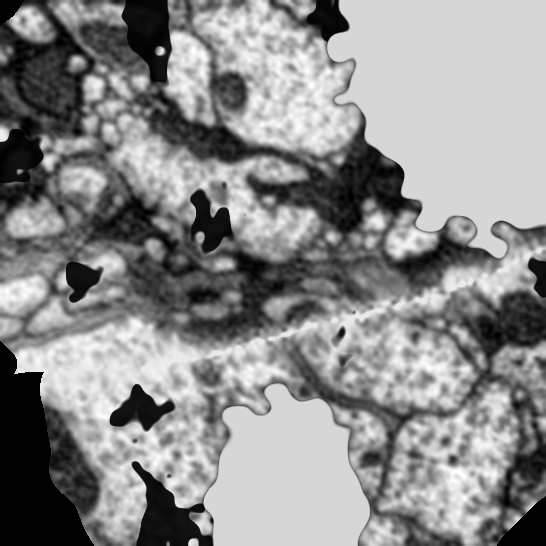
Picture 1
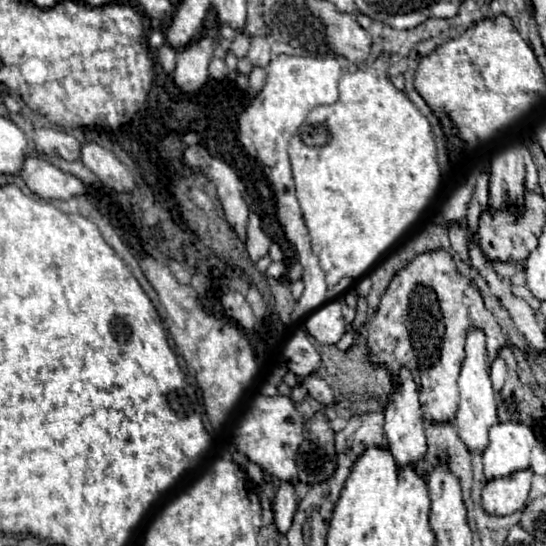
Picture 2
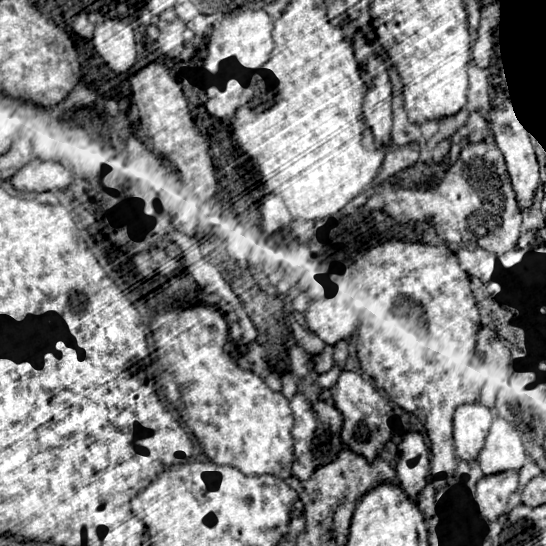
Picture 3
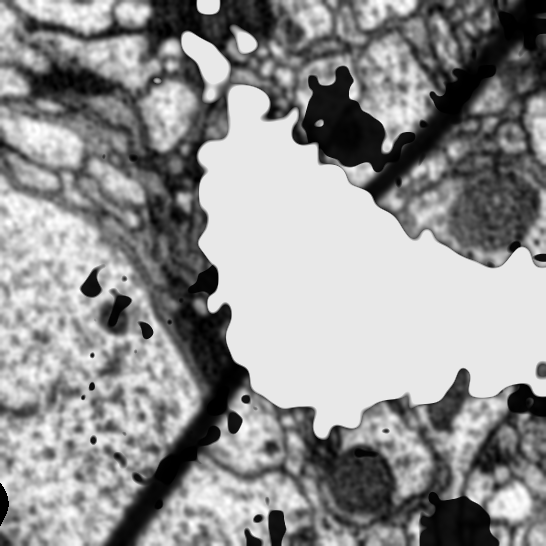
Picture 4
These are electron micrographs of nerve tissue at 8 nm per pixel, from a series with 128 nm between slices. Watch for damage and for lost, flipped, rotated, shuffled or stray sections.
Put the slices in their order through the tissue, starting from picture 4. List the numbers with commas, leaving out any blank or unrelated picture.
4, 1, 3, 2

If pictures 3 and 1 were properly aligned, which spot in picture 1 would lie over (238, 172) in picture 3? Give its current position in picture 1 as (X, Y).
(261, 176)

